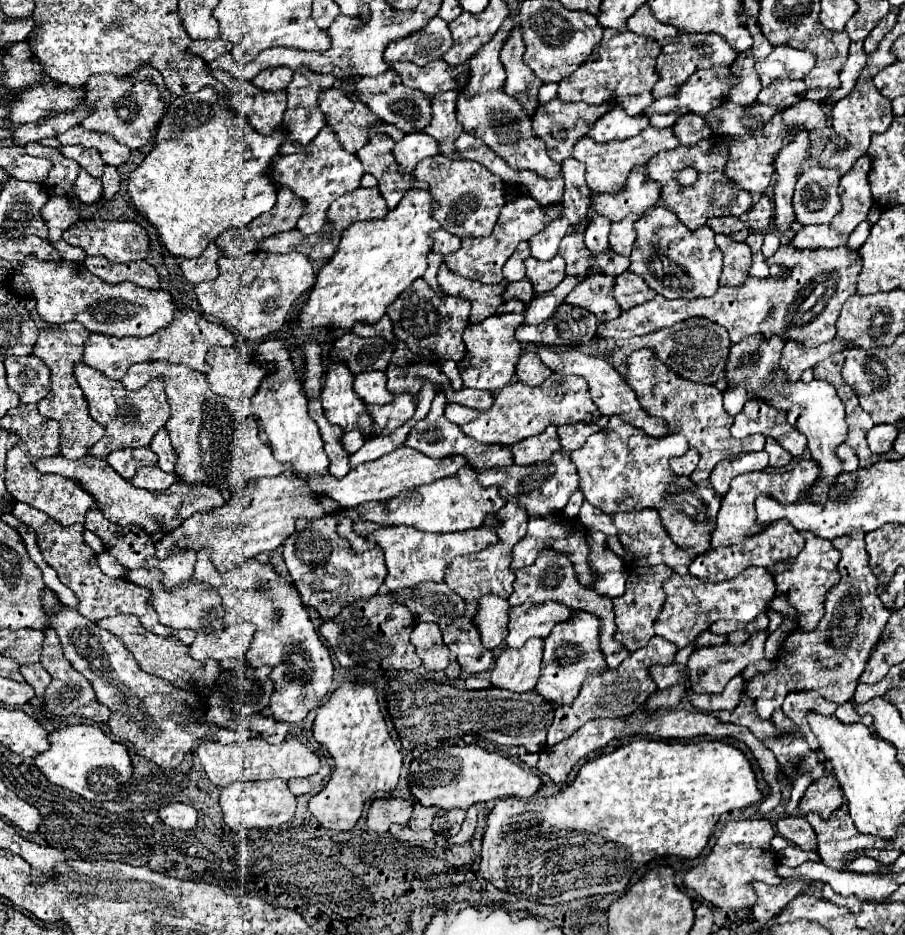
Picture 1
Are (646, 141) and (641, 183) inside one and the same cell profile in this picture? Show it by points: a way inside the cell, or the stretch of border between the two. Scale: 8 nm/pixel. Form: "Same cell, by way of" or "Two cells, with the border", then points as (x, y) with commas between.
Two cells, with the border (593, 192), (618, 192), (624, 186), (624, 181), (627, 181), (629, 172), (634, 167), (648, 163)

